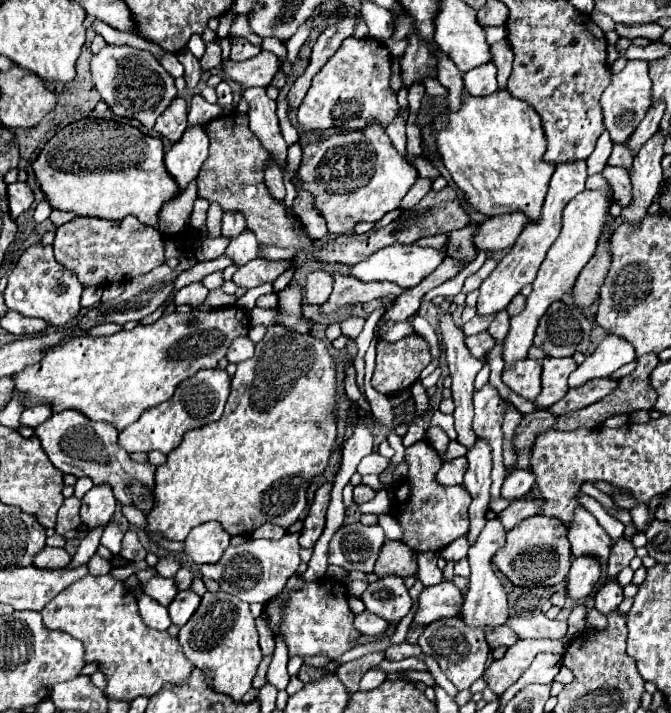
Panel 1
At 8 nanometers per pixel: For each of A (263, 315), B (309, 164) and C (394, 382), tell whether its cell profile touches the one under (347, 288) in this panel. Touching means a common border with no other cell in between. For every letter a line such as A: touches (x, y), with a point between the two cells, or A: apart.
A: apart
B: apart
C: apart

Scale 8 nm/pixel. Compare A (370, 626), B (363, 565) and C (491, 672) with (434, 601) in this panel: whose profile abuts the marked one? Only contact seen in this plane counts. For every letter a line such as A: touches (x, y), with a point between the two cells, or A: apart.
A: apart
B: apart
C: apart

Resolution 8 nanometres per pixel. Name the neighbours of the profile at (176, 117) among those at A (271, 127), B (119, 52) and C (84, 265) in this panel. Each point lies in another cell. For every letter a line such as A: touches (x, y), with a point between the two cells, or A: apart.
A: apart
B: touches (163, 112)
C: apart

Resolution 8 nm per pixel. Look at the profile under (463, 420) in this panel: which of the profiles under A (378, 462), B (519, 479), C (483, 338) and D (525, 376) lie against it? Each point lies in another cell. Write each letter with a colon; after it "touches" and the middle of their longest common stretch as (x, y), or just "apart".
A: apart
B: apart
C: touches (470, 351)
D: apart

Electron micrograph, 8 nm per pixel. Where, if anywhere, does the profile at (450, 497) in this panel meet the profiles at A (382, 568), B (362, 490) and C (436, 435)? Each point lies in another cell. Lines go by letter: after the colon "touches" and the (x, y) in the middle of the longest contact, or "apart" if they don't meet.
A: touches (410, 547)
B: apart
C: touches (433, 446)

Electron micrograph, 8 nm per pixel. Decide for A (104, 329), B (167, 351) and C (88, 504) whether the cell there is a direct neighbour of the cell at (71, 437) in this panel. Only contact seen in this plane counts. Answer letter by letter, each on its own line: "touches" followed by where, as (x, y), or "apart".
A: apart
B: touches (87, 418)
C: touches (111, 489)

